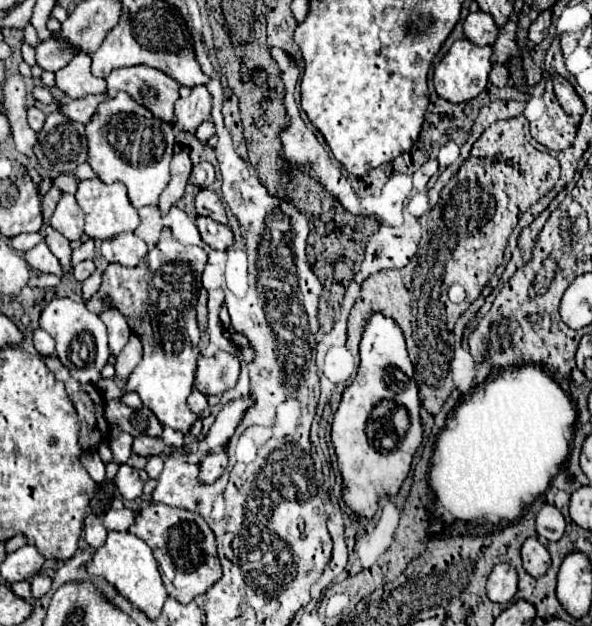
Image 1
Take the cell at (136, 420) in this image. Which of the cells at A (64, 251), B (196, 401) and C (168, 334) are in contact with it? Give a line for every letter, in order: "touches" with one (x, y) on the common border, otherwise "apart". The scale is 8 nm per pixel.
A: apart
B: apart
C: touches (154, 415)

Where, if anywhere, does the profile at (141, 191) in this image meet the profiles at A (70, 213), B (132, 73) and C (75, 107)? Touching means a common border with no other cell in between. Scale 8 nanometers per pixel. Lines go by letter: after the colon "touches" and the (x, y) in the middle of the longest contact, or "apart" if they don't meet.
A: apart
B: touches (141, 104)
C: touches (95, 109)

